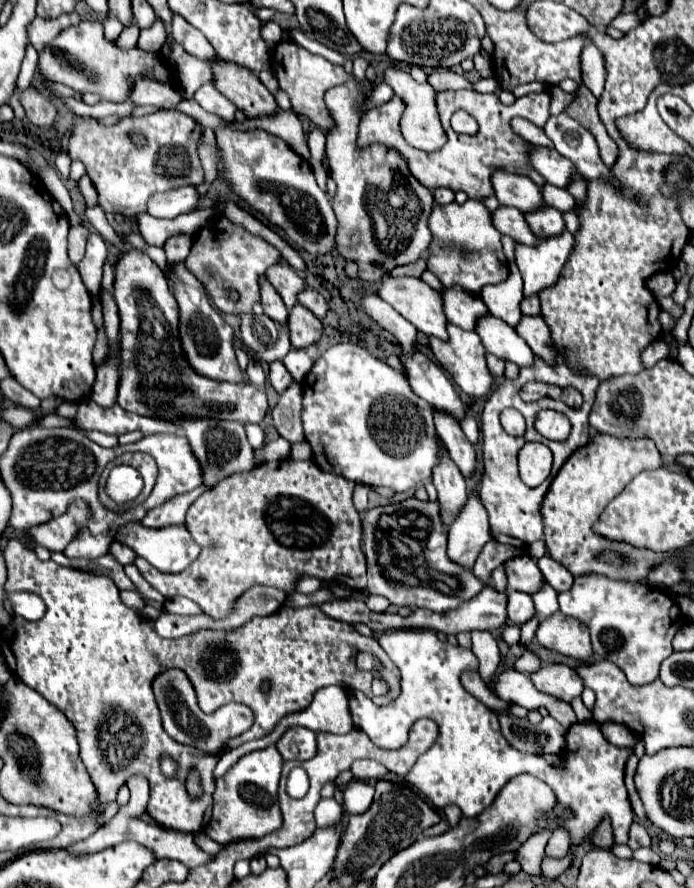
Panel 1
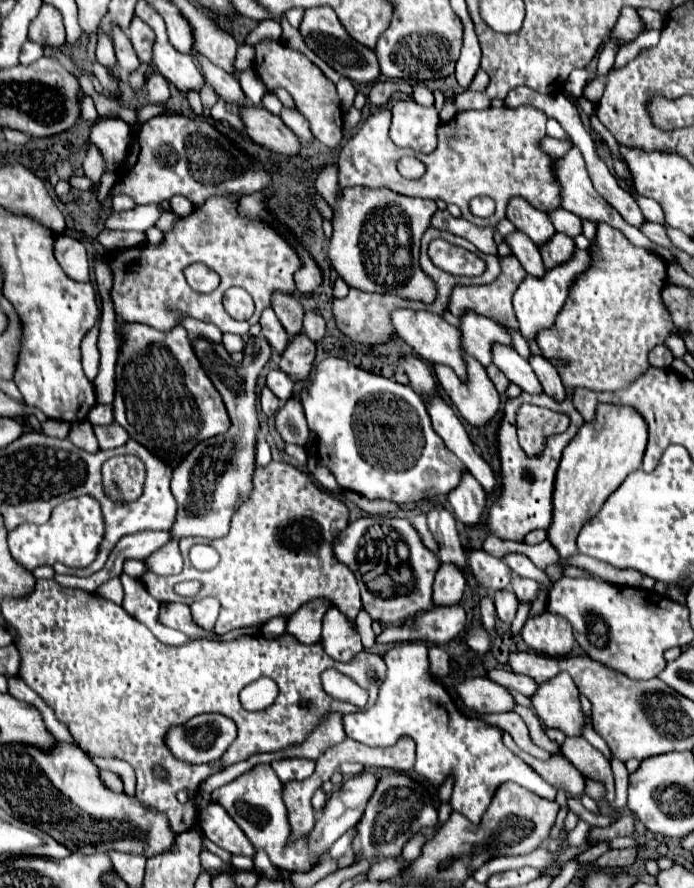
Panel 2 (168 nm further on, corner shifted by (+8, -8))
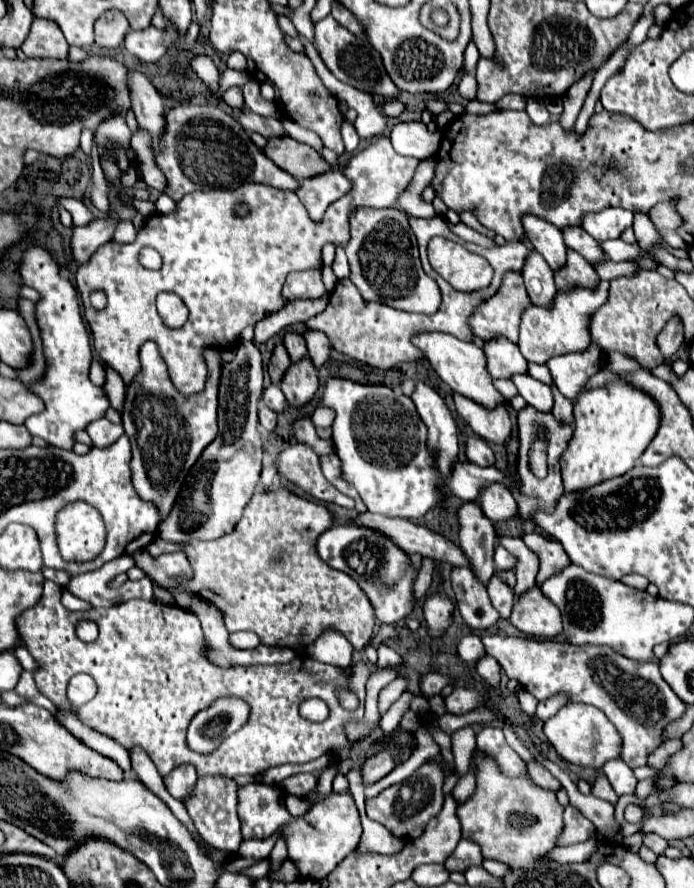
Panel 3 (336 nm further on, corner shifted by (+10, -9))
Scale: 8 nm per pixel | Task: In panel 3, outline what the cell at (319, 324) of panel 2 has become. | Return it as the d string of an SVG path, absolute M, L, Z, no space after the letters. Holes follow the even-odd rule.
M307 330L303 332L303 338L307 342L307 350L309 350L309 358L313 360L313 364L319 368L329 360L329 338L325 338L325 334L321 334L321 330Z

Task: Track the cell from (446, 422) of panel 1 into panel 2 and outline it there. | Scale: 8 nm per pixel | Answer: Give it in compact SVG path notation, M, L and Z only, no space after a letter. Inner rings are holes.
M463 475L459 487L449 493L449 505L453 515L465 525L477 525L485 515L485 493L483 487L469 475Z

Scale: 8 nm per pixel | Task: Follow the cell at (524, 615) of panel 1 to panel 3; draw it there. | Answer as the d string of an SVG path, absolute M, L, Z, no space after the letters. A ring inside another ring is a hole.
M493 576L487 584L487 592L495 610L501 614L501 618L507 620L513 610L513 590L505 582L501 582L497 576Z

